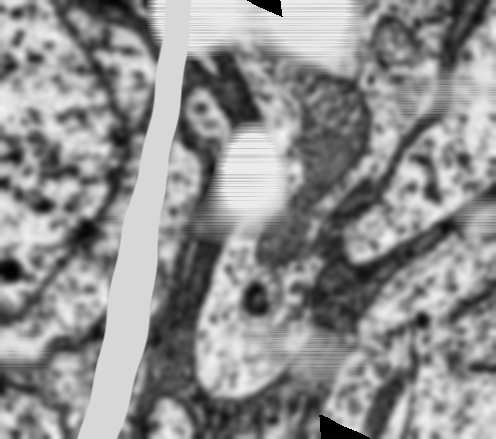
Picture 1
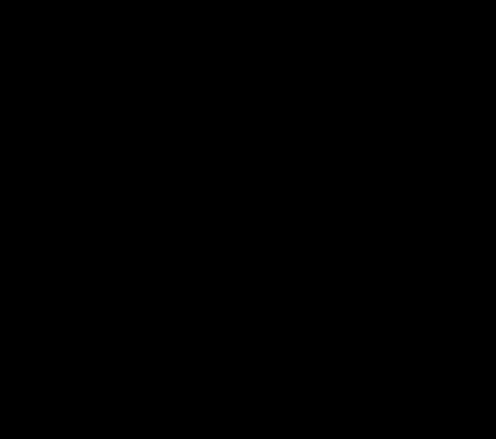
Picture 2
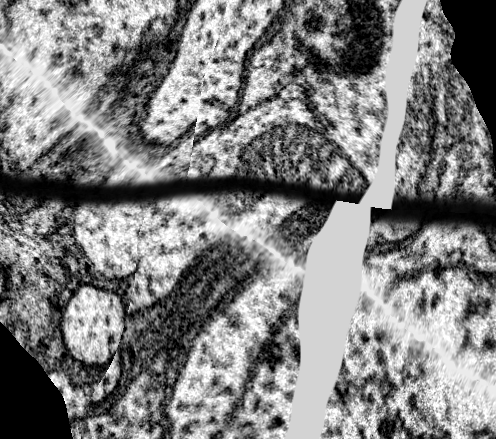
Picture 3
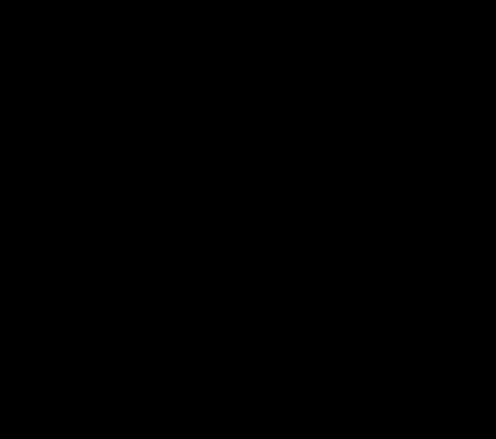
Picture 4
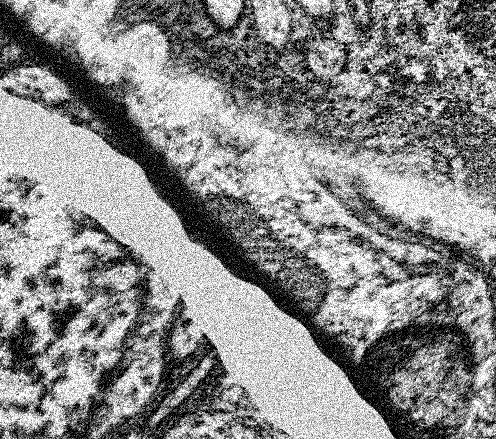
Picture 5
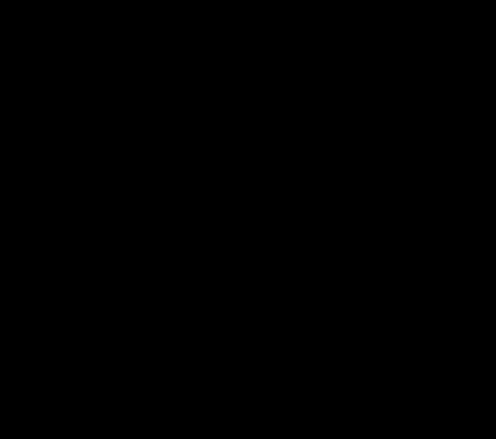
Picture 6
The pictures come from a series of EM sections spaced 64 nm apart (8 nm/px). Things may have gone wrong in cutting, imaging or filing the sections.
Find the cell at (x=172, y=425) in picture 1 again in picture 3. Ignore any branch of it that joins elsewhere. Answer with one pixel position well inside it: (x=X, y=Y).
(x=90, y=326)

